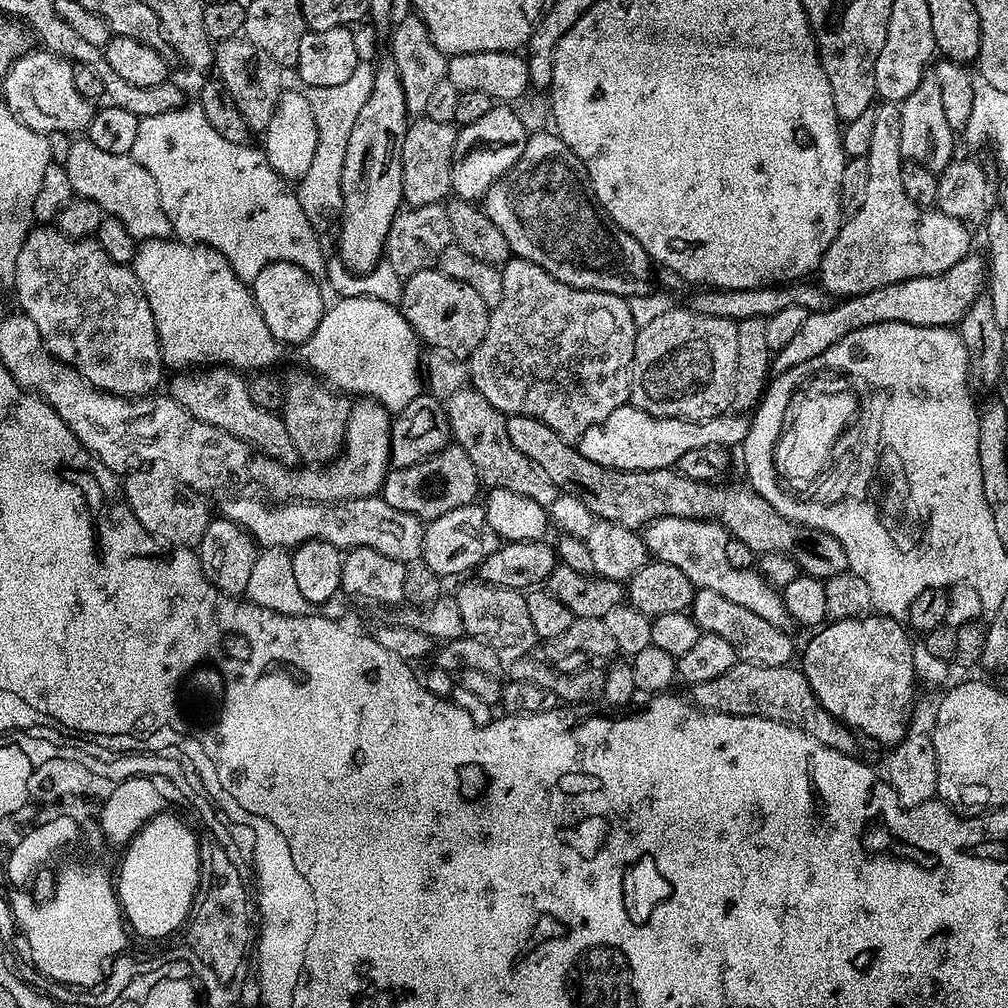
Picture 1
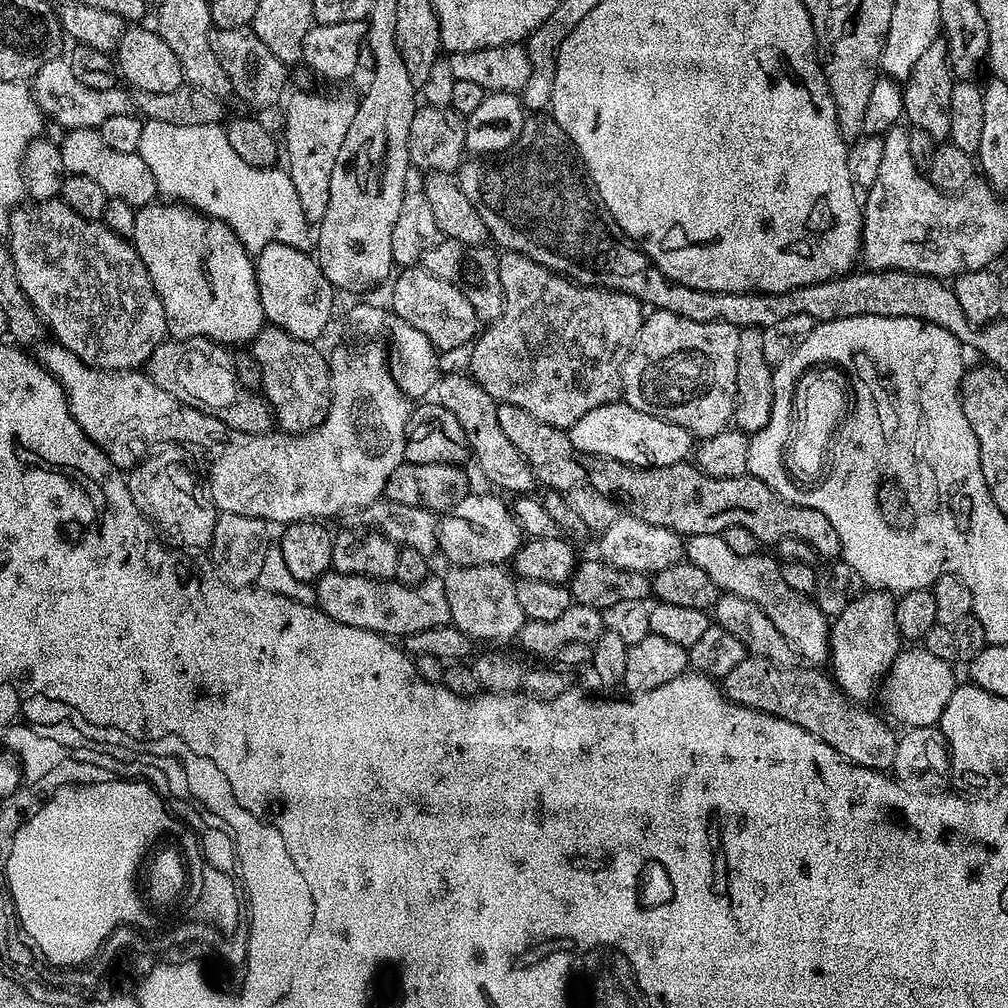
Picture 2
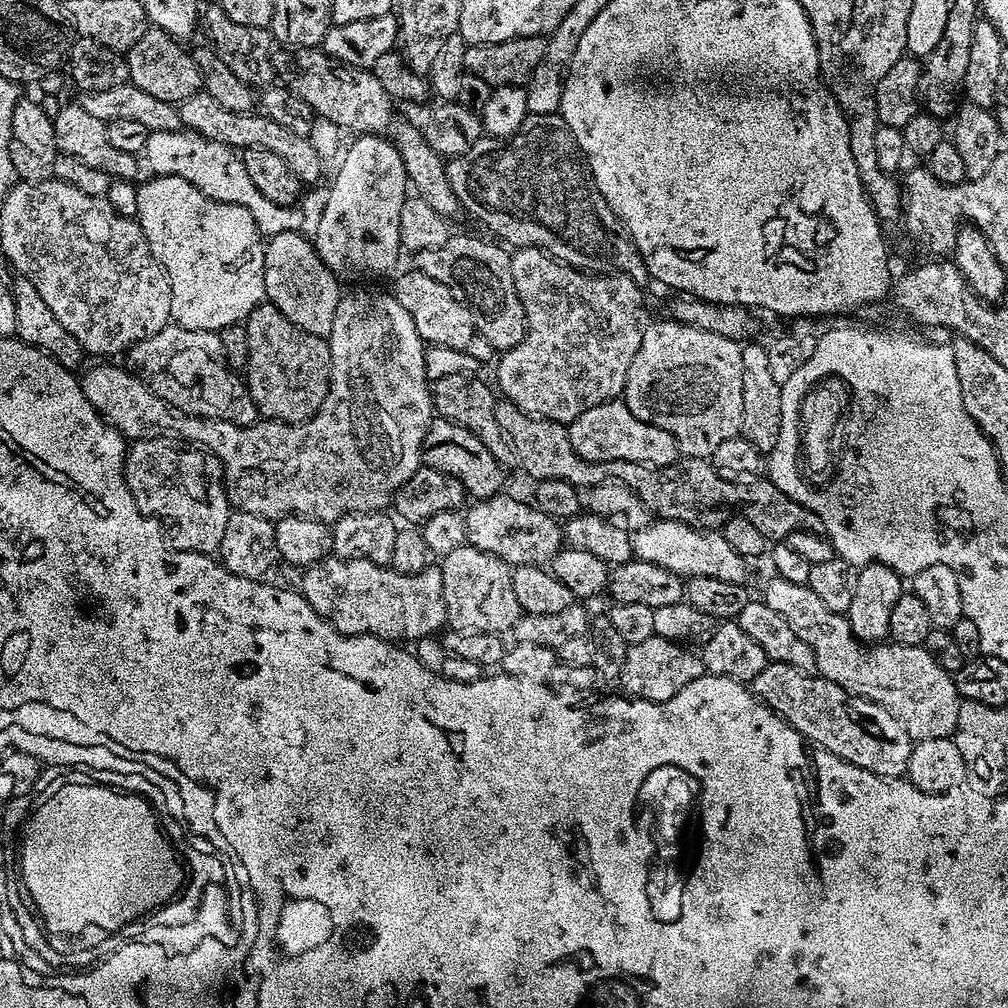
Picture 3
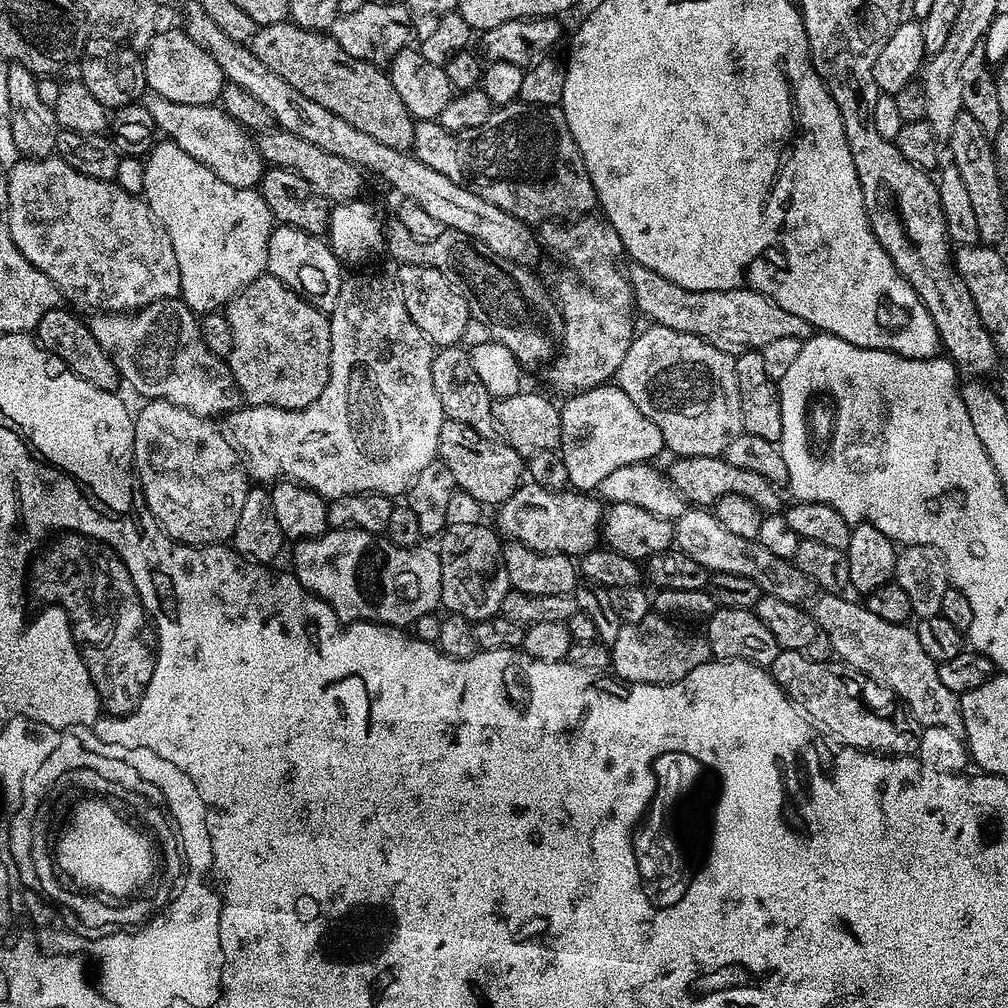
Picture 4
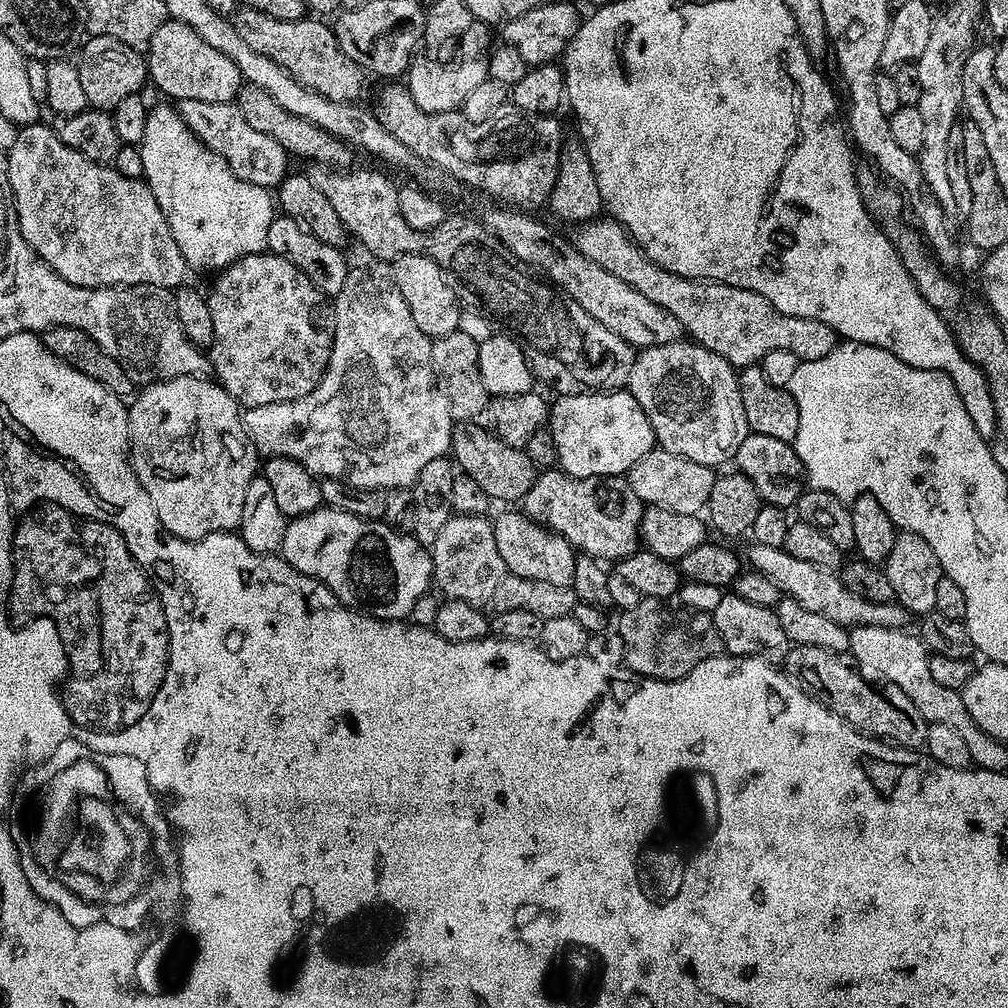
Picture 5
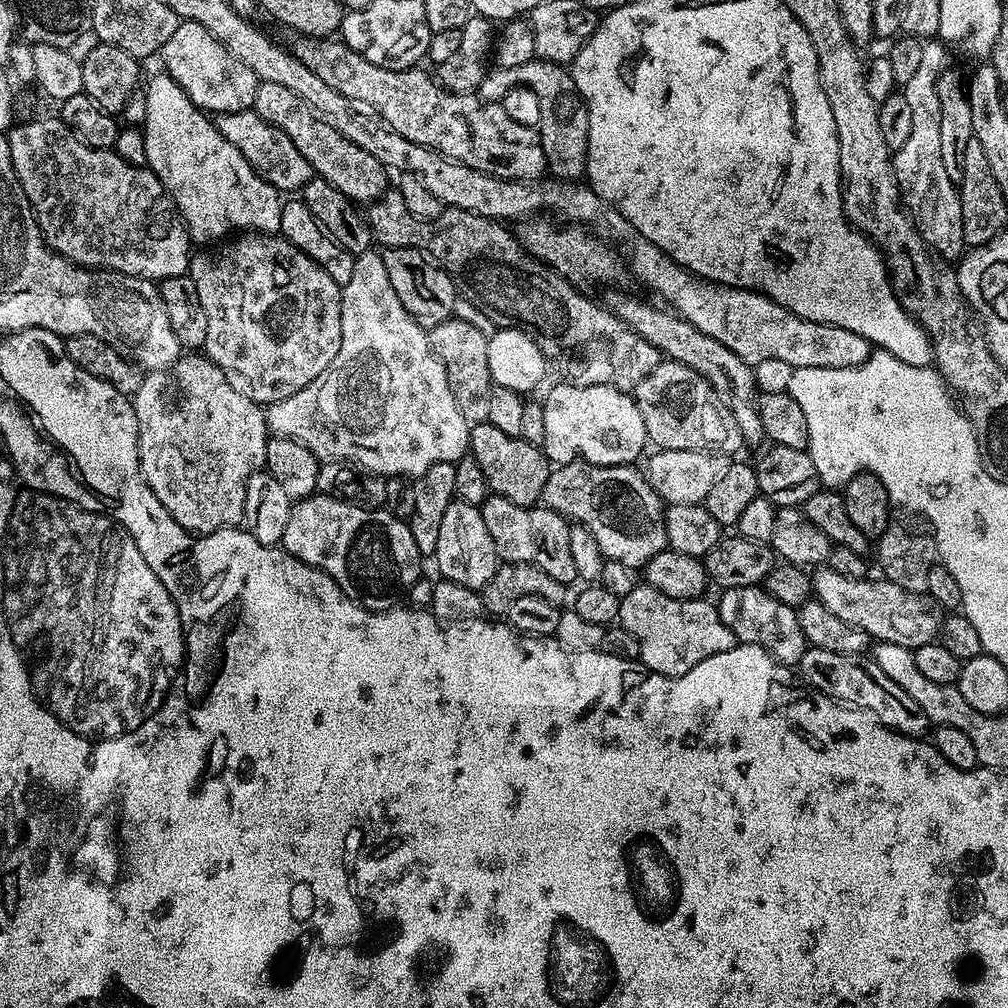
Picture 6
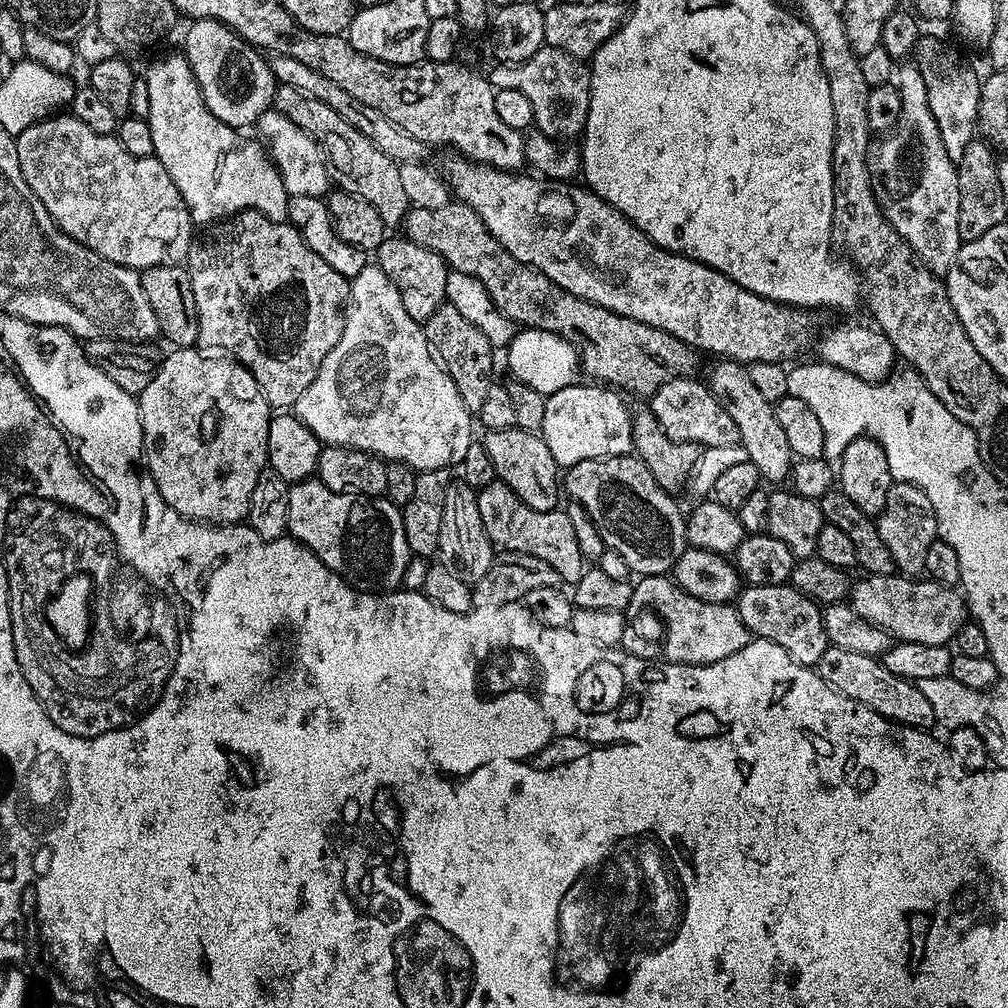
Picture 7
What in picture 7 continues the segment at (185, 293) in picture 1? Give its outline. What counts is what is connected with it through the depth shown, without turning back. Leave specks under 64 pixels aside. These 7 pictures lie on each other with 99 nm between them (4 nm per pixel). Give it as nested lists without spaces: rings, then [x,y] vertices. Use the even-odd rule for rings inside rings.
[[[183,54],[164,56],[154,61],[143,79],[146,90],[150,90],[150,110],[146,119],[154,138],[154,155],[166,168],[166,174],[174,178],[174,186],[178,186],[178,194],[182,194],[182,202],[186,202],[193,225],[215,224],[226,216],[244,212],[248,208],[266,214],[266,218],[271,220],[287,221],[289,194],[286,186],[282,186],[282,178],[265,145],[256,138],[247,140],[244,134],[208,112],[200,87]]]

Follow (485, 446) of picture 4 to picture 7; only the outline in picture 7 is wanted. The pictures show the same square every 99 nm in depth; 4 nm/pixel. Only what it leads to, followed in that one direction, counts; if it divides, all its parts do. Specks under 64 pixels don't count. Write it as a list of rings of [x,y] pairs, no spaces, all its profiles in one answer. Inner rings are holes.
[[[507,428],[500,431],[487,431],[482,438],[486,452],[494,464],[497,479],[510,486],[514,494],[531,509],[552,512],[557,509],[560,495],[560,469],[554,462],[550,448],[539,433],[522,428]]]

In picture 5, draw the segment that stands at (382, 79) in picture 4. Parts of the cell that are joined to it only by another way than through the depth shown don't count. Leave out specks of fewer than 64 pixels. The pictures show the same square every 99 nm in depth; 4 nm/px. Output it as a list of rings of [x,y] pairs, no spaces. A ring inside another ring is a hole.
[[[241,7],[235,13],[234,23],[239,36],[244,39],[250,47],[262,54],[265,58],[270,58],[273,62],[278,62],[282,70],[286,70],[302,86],[310,90],[318,90],[318,94],[326,94],[334,102],[346,102],[351,104],[359,101],[360,95],[364,92],[364,79],[366,73],[364,69],[350,58],[338,46],[335,31],[323,24],[323,19],[305,18],[303,20],[283,20],[262,14],[262,10]]]

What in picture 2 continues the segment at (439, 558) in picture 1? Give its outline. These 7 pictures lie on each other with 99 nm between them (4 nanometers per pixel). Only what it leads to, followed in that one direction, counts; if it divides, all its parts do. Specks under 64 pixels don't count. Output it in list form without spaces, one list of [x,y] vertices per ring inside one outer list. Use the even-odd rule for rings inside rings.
[[[480,492],[477,496],[476,493],[469,494],[462,498],[458,506],[439,517],[439,522],[439,551],[444,552],[449,565],[457,568],[475,564],[507,565],[522,543],[522,529],[511,507],[488,492]]]

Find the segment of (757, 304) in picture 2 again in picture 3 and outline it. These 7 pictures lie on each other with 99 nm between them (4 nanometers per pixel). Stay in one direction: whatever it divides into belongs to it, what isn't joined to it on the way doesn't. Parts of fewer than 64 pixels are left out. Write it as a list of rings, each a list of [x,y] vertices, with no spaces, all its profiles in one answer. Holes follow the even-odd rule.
[[[945,258],[945,260],[936,262],[928,260],[917,270],[897,273],[893,277],[892,297],[901,301],[907,309],[912,310],[925,328],[955,326],[955,328],[960,328],[962,334],[967,334],[984,344],[984,330],[978,324],[974,324],[966,316],[966,312],[962,312],[962,308],[959,308],[960,302],[964,298],[956,290],[960,284],[966,284],[966,281],[951,259]]]

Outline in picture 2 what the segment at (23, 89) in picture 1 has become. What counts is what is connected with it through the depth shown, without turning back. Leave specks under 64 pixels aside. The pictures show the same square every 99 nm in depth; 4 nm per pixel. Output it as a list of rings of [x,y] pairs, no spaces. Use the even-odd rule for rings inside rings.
[[[64,58],[46,62],[46,66],[42,66],[42,70],[38,70],[38,74],[32,77],[30,91],[41,113],[51,123],[53,120],[54,123],[61,124],[61,129],[64,130],[73,128],[99,130],[102,122],[106,122],[106,118],[115,118],[117,114],[132,112],[134,108],[134,100],[127,87],[117,86],[110,90],[90,90],[90,86],[78,82],[74,70],[70,70],[68,61]]]

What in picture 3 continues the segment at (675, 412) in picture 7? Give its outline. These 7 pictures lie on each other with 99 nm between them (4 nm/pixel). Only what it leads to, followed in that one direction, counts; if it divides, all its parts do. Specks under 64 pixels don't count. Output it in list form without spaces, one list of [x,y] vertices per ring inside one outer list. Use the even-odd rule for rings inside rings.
[[[645,323],[642,346],[638,346],[638,354],[634,354],[634,362],[630,362],[626,374],[623,403],[639,420],[650,418],[650,422],[658,422],[658,426],[670,434],[677,449],[715,453],[726,438],[741,431],[740,395],[736,389],[736,348],[724,340],[727,339],[715,332],[677,328],[674,324]]]

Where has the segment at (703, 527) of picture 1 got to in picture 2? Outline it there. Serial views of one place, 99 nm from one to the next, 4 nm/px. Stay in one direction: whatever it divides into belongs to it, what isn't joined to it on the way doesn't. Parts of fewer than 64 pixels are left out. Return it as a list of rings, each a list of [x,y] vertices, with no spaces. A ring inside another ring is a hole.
[[[723,535],[689,536],[686,540],[687,563],[698,566],[710,574],[710,578],[720,589],[721,593],[738,598],[746,598],[746,602],[754,602],[774,622],[774,630],[778,630],[780,640],[788,643],[804,662],[827,661],[828,637],[830,635],[830,620],[824,611],[816,605],[815,599],[809,598],[805,593],[798,592],[782,582],[780,573],[781,561],[772,556],[757,554],[750,557],[739,557],[726,546]]]

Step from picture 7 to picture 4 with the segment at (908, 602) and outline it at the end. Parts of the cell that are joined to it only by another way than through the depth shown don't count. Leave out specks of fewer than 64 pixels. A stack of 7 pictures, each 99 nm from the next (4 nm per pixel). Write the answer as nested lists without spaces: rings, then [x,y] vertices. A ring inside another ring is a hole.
[[[692,506],[680,515],[680,519],[674,524],[674,544],[679,551],[694,558],[694,562],[702,562],[709,573],[742,574],[742,578],[750,578],[750,582],[759,586],[765,596],[803,605],[813,595],[812,580],[802,574],[802,570],[798,570],[793,561],[778,558],[778,554],[770,554],[770,550],[766,550],[766,546],[762,546],[756,539],[747,540],[730,534],[707,507]]]

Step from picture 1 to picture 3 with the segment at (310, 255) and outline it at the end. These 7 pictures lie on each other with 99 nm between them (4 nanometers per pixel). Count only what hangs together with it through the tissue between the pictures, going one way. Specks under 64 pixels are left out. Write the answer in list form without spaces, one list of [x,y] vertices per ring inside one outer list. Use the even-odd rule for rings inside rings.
[[[177,130],[175,132],[149,132],[148,141],[142,153],[143,159],[148,159],[151,170],[158,176],[177,176],[186,182],[190,182],[198,190],[202,190],[202,194],[206,194],[210,200],[218,202],[226,202],[227,204],[237,204],[246,210],[250,210],[250,214],[254,218],[254,222],[258,226],[258,230],[265,237],[273,236],[279,232],[294,232],[301,227],[300,216],[292,206],[275,204],[270,202],[270,198],[266,198],[258,191],[258,186],[254,186],[254,182],[250,182],[250,174],[246,174],[243,163],[238,159],[237,153],[229,148],[227,144],[219,144],[213,140],[205,140],[192,134],[184,133]]]

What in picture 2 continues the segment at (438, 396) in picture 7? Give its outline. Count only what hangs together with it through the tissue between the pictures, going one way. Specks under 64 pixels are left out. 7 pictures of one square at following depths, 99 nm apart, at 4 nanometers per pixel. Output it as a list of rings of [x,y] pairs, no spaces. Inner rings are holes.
[[[55,342],[41,343],[35,349],[34,356],[62,386],[74,422],[78,422],[86,438],[97,444],[116,468],[135,468],[145,459],[144,444],[193,444],[201,448],[208,459],[206,492],[220,512],[246,514],[250,518],[279,526],[287,526],[295,520],[340,516],[343,512],[356,514],[384,496],[384,487],[390,474],[394,474],[394,470],[405,463],[404,448],[408,442],[409,417],[414,408],[409,397],[394,382],[385,349],[383,352],[380,348],[368,348],[365,352],[356,353],[348,348],[340,348],[336,353],[331,353],[332,405],[319,427],[312,432],[299,434],[269,430],[262,436],[251,436],[242,430],[234,430],[218,418],[178,402],[143,371],[103,372],[91,368],[78,358],[78,354],[70,354],[66,346]]]

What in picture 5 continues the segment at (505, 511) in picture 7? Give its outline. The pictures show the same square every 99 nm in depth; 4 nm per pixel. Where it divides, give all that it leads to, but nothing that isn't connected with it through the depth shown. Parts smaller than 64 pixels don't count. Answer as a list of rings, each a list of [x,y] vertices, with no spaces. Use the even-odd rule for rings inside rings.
[[[520,510],[504,512],[500,517],[495,517],[492,520],[492,529],[498,554],[502,554],[504,567],[511,575],[530,578],[534,582],[550,582],[550,586],[572,586],[574,562],[578,553],[566,538],[534,522]]]

